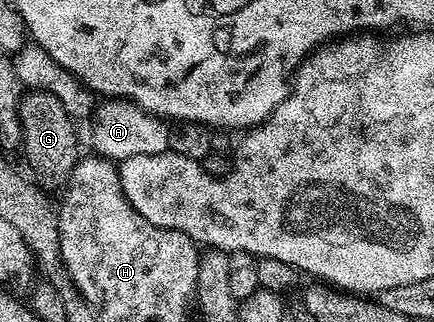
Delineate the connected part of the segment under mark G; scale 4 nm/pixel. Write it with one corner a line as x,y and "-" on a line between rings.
28,93
19,103
22,150
28,167
33,171
35,182
41,188
63,188
74,169
76,152
76,127
74,120
67,115
58,97
43,93

